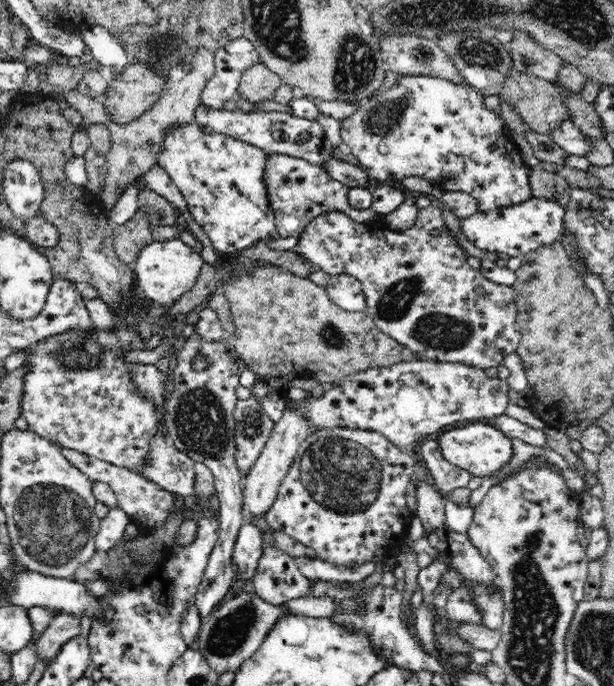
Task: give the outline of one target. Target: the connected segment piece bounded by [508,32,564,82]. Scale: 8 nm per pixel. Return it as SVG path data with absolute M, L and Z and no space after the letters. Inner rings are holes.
M522 32L513 34L514 40L508 45L508 50L514 68L523 74L554 82L564 65L564 60L554 52L536 44L530 36Z

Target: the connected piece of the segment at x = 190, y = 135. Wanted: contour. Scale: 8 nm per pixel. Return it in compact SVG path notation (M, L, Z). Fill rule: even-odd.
M195 121L170 125L163 134L160 142L162 150L155 164L162 166L170 175L174 185L184 195L189 213L202 227L218 253L232 256L234 250L243 251L256 242L280 237L263 188L263 162L268 156L264 150L222 133L204 134Z

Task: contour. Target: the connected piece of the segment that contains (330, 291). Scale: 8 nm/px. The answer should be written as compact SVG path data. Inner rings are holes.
M342 273L330 275L325 287L330 300L348 312L366 312L366 297L364 297L361 283L357 278Z

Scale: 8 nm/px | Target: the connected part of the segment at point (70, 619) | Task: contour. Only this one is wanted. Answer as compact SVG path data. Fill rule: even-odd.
M55 614L47 630L36 640L34 649L39 658L45 658L46 666L59 648L70 639L80 635L81 621L72 615Z

